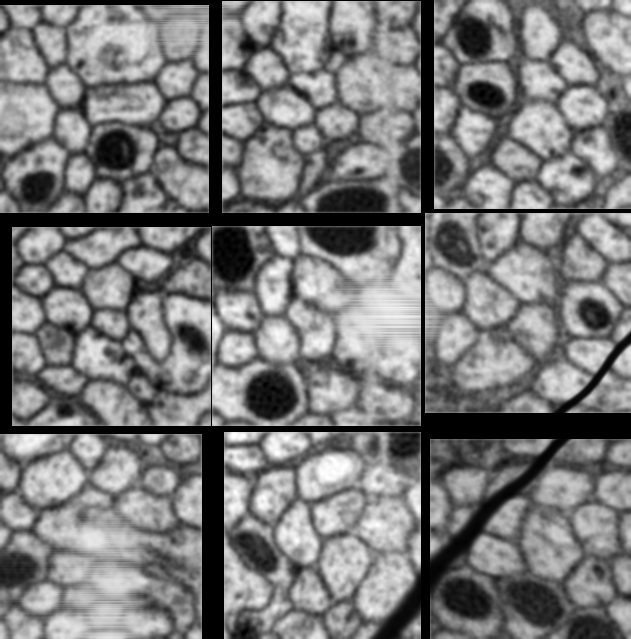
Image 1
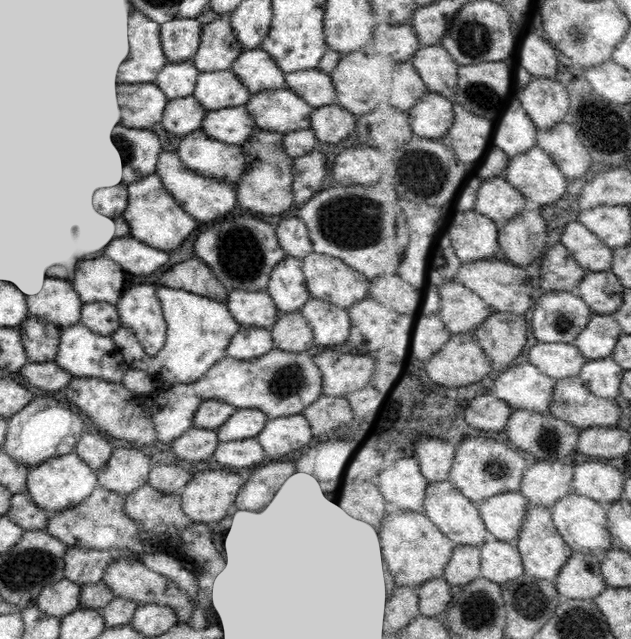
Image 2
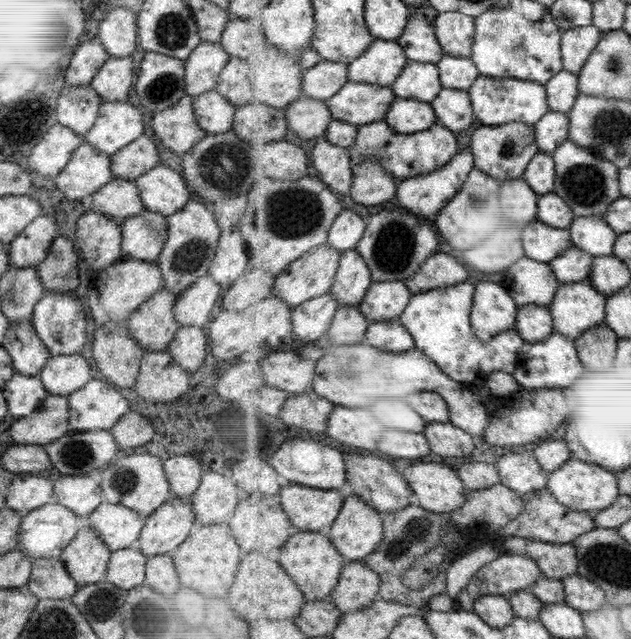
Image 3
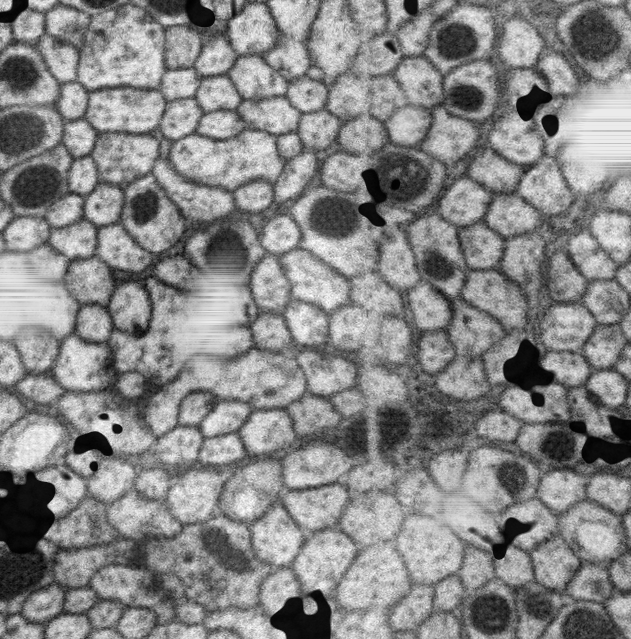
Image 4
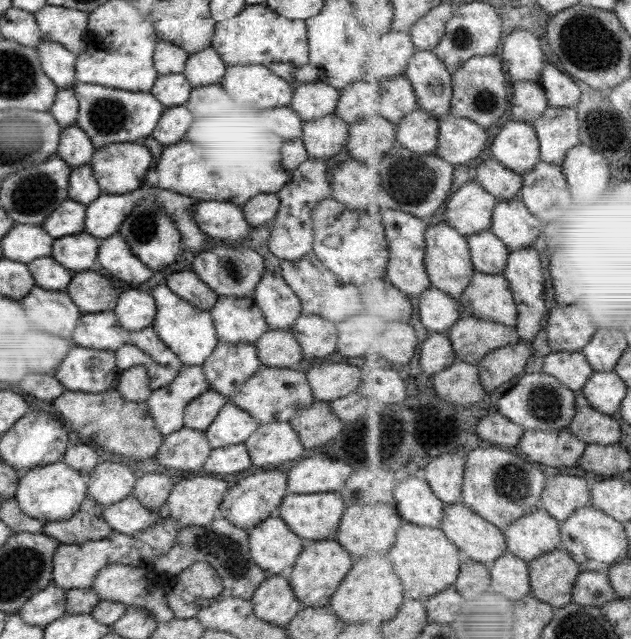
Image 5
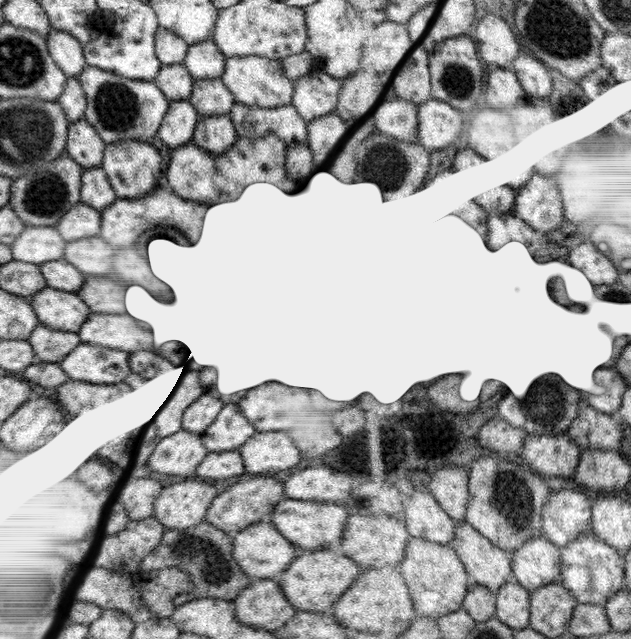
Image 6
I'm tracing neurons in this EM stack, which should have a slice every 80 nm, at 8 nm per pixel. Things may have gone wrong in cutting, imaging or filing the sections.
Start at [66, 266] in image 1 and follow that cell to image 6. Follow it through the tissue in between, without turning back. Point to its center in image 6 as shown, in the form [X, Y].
[59, 275]

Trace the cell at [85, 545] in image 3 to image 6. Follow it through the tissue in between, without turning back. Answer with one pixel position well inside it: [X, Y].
[552, 610]

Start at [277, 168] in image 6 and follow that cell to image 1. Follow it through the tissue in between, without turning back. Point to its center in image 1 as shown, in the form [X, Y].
[195, 148]

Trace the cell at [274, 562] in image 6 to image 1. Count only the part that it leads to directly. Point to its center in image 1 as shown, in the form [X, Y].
[295, 536]

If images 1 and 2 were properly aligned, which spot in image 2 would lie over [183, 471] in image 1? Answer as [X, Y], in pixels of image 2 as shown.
[194, 464]

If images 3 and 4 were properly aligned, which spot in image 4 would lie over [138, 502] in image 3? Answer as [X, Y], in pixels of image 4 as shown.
[497, 495]

